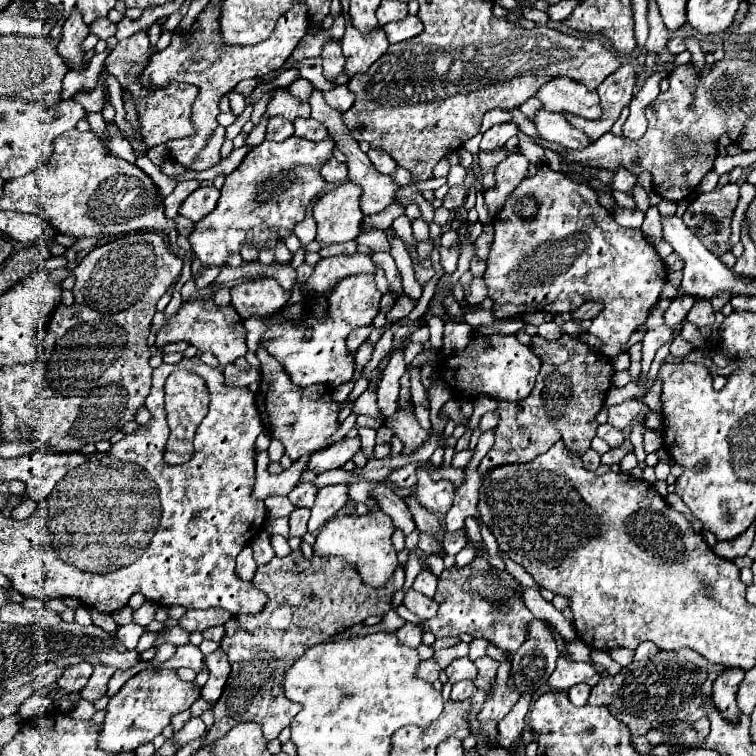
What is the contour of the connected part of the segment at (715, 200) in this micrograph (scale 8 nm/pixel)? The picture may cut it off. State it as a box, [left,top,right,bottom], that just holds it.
[683,184,739,254]

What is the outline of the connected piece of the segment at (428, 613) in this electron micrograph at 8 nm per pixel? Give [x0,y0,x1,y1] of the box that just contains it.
[403,590,437,620]

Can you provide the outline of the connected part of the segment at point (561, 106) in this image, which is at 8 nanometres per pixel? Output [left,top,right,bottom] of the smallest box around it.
[535,78,601,120]

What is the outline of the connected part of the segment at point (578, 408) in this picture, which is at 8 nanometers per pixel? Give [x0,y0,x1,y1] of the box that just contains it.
[479,334,615,474]

